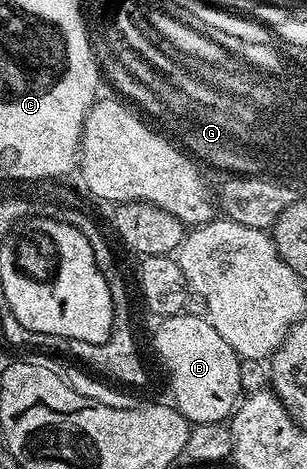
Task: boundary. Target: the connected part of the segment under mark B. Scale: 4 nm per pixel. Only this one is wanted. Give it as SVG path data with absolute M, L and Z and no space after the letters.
M182 311L174 317L166 317L161 326L153 333L153 349L161 360L163 368L169 372L169 389L173 392L172 404L193 425L203 423L224 422L239 404L241 393L242 358L227 344L223 335L215 331L215 327L204 316L196 317L190 311Z

